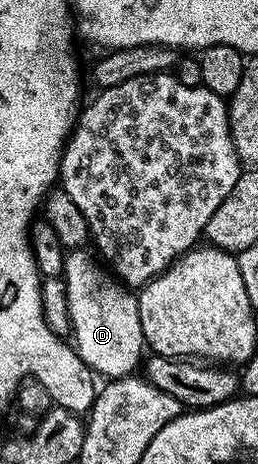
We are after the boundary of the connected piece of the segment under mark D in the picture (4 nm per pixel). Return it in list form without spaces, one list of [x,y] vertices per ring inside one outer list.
[[[86,248],[69,249],[63,255],[62,278],[67,288],[71,333],[75,337],[73,348],[100,378],[132,376],[145,357],[139,298],[100,264],[94,252],[87,252]]]

